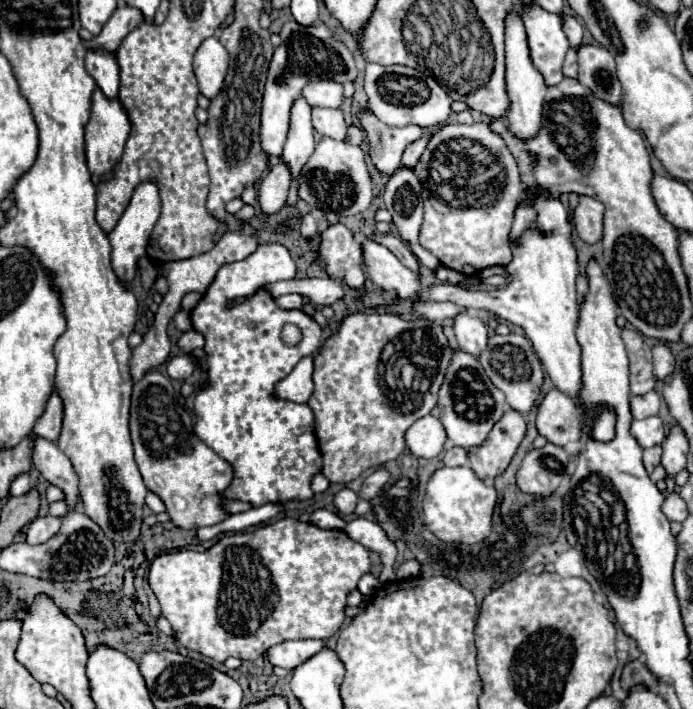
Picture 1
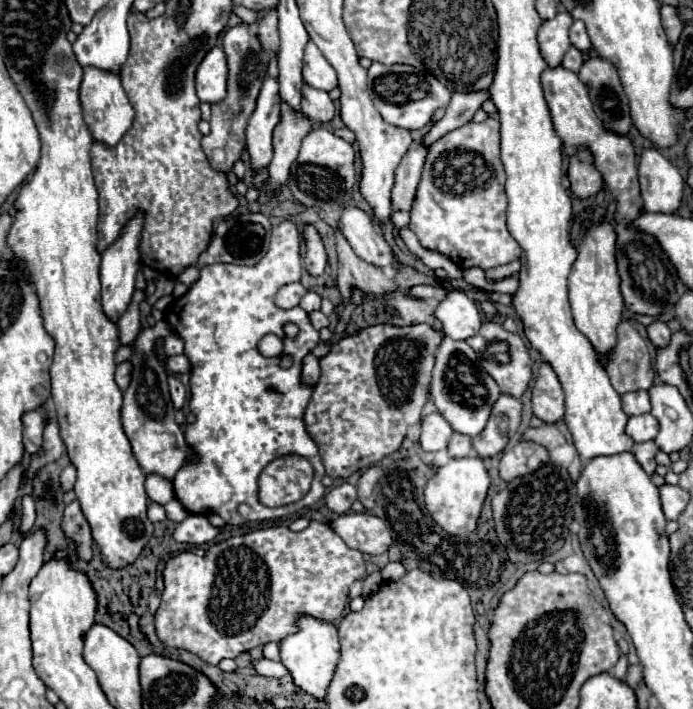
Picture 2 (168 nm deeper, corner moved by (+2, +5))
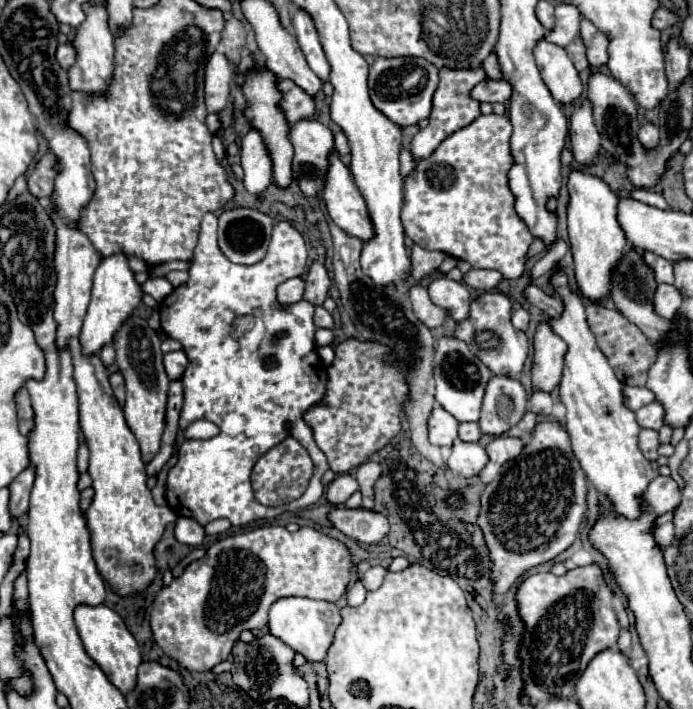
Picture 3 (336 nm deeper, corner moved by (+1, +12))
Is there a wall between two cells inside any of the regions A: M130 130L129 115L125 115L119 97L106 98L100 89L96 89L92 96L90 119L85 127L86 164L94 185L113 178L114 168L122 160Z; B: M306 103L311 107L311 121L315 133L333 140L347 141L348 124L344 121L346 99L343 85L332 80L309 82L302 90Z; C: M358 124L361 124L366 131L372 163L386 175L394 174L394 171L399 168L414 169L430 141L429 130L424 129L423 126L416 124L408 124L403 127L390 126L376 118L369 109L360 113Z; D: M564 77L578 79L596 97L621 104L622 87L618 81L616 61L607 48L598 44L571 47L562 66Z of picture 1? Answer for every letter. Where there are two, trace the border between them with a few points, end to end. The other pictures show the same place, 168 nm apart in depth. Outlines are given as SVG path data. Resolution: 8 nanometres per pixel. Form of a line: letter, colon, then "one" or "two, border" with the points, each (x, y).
A: one
B: two, border (311, 108), (326, 107), (341, 108)
C: two, border (428, 134), (415, 139), (403, 150), (400, 156), (399, 167)
D: two, border (577, 47), (577, 63), (577, 78)

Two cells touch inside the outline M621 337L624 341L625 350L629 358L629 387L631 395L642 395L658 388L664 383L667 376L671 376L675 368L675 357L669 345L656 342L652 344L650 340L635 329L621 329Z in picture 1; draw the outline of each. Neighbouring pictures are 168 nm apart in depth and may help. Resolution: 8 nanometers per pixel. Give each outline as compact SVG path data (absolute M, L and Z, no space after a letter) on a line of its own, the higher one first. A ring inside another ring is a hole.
M621 329L621 337L629 358L629 387L631 395L642 395L658 388L653 374L653 344L635 329Z
M664 343L653 344L653 374L660 385L664 383L667 376L671 376L675 368L675 357L670 349L669 345Z

